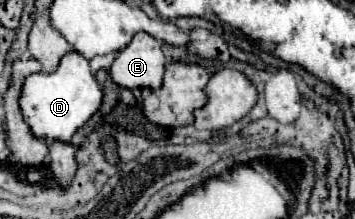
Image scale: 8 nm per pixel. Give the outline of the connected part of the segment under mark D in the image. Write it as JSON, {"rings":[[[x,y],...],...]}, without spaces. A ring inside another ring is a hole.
{"rings":[[[71,50],[61,58],[55,72],[35,72],[25,78],[19,94],[19,106],[23,120],[29,124],[35,138],[43,138],[47,142],[71,142],[71,136],[99,110],[101,96],[101,88],[89,68],[89,62],[79,52]]]}

